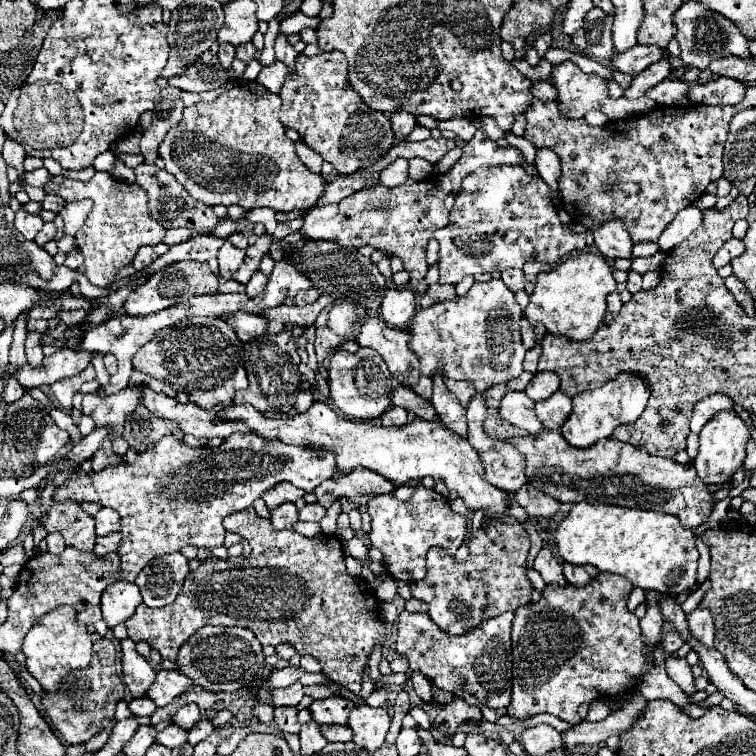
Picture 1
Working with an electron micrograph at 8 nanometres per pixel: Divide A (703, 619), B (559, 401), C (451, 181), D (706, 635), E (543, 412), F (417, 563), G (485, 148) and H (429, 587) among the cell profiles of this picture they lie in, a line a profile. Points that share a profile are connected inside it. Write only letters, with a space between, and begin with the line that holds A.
A D
B E
C G
F
H

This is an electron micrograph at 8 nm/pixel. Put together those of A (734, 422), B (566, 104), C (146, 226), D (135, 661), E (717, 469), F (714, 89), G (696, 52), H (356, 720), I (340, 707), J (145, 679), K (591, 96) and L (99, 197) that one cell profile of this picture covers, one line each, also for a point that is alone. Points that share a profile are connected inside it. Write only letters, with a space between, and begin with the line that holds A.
A E
B K
C L
D J
F
G
H
I

